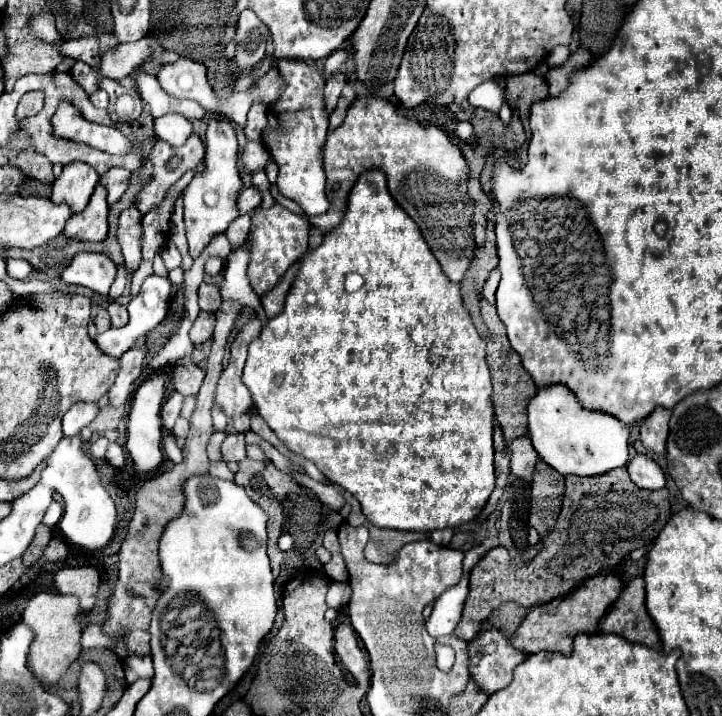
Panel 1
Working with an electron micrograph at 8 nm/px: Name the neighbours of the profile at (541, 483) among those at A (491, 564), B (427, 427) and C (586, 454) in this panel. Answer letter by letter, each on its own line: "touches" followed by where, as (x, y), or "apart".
A: touches (559, 510)
B: apart
C: touches (551, 466)

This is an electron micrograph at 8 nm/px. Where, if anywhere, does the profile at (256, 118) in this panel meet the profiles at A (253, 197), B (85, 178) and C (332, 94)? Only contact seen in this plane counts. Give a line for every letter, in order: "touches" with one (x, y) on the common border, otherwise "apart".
A: apart
B: apart
C: apart

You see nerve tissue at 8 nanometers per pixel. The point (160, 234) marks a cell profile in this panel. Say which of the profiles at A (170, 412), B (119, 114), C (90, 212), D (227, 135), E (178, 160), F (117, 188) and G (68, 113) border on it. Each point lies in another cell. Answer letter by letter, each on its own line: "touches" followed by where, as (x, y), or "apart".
A: apart
B: apart
C: apart
D: touches (190, 181)
E: touches (169, 190)
F: apart
G: apart

